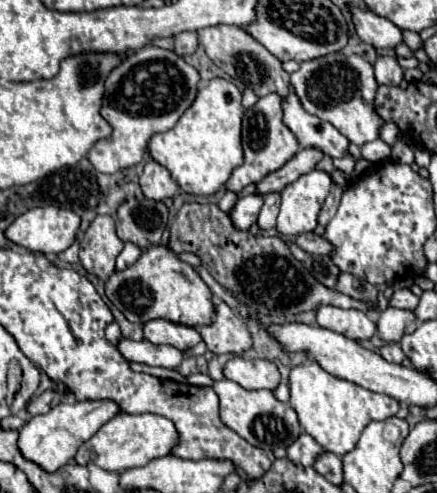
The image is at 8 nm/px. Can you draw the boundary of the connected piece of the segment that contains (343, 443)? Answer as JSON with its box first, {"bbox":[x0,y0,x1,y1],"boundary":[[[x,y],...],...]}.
{"bbox":[289,361,399,457],"boundary":[[[315,361],[293,367],[289,375],[289,387],[291,387],[291,407],[297,411],[301,427],[325,451],[335,453],[339,457],[347,455],[355,447],[361,431],[371,421],[385,421],[387,417],[393,417],[399,411],[399,403],[393,397],[337,379],[329,375],[325,369],[321,369]]]}

